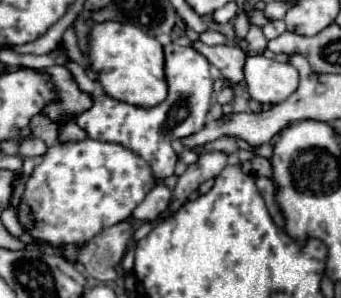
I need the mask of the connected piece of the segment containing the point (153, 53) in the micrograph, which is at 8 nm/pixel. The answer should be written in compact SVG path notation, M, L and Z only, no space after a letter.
M105 22L95 24L89 34L89 54L91 70L97 74L97 82L107 96L127 102L133 106L155 106L167 96L167 82L163 72L163 46L147 36L141 28L133 24Z

